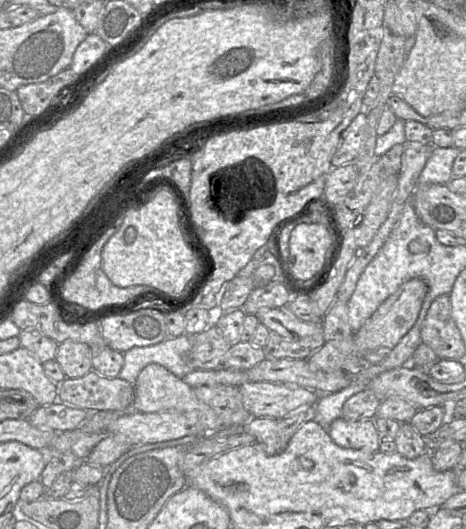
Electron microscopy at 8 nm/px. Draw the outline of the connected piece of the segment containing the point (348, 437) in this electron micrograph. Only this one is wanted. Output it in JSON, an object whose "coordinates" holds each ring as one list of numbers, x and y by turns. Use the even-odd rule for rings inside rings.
{"coordinates":[[342,416,327,429,331,439,342,448,377,452,380,437,373,419,352,422]]}

